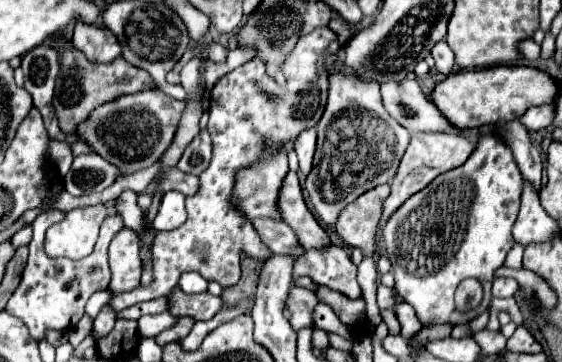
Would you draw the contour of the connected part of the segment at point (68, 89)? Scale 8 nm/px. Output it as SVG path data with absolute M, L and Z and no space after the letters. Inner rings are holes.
M52 42L54 48L62 54L62 68L56 78L56 94L54 94L54 110L58 116L60 130L72 138L78 124L82 124L88 114L98 108L102 102L110 102L122 94L134 94L146 88L154 88L154 80L146 70L138 70L136 66L130 66L124 58L118 58L118 62L110 62L106 66L98 66L96 62L86 62L82 54L78 54L70 42Z

